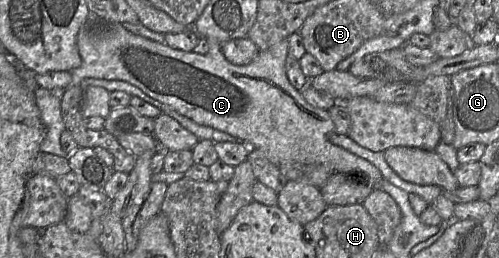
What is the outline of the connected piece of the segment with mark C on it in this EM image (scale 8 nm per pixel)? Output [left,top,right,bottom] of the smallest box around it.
[70,18,383,188]

